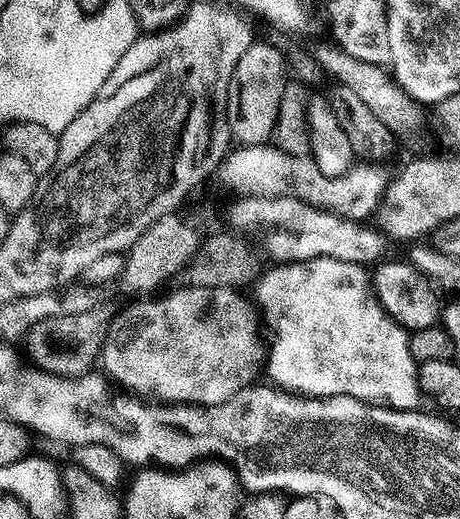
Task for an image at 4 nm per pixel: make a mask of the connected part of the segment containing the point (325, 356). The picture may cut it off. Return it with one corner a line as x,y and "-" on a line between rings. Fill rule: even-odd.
317,257
316,259
312,259
311,261
291,261
289,263
278,263
273,267
274,269
270,269
261,274
257,278
256,284
253,286
254,289
254,297
256,300
262,304
262,309
266,312
266,321
270,324
270,329
274,332
274,342
269,342
268,345
268,356
264,361
264,373
267,373
268,376
271,377
272,380
275,381
276,384
279,385
282,389
287,389
290,393
303,393
306,397
318,397
317,399
325,399
328,397
355,397
356,399
360,399
361,401
369,401
371,403
377,403
380,405
388,405
392,409
418,409
421,406
421,401
424,401
424,394
421,387
418,386
418,365
415,362
414,356
412,355
412,351
410,350
410,333
407,330
402,330
403,327
399,322
393,320
393,318
389,317
387,313
382,310
382,305
378,302
378,298
376,296
375,290
372,288
372,277
370,277
366,272
368,272
367,266
365,265
357,265
354,262
341,261
340,259
332,259
331,257

